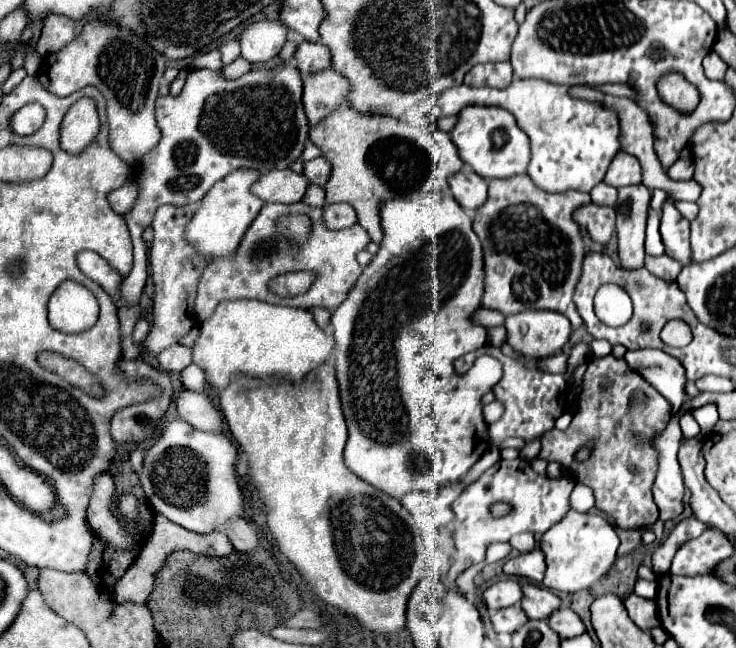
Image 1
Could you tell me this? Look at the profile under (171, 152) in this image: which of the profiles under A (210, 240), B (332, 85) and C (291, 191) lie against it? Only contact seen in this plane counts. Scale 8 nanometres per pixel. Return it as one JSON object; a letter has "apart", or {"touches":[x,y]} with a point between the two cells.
{"A":{"touches":[227,175]},"B":{"touches":[302,102]},"C":{"touches":[275,168]}}

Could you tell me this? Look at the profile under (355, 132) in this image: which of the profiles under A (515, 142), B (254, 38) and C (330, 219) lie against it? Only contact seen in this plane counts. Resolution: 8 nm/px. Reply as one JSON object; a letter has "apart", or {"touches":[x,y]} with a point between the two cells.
{"A":{"touches":[457,149]},"B":"apart","C":{"touches":[348,203]}}

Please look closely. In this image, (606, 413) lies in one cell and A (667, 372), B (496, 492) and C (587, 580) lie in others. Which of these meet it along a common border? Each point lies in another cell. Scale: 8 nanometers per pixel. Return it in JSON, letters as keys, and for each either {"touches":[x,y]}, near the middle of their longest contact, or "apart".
{"A":{"touches":[649,384]},"B":{"touches":[571,475]},"C":{"touches":[605,516]}}

